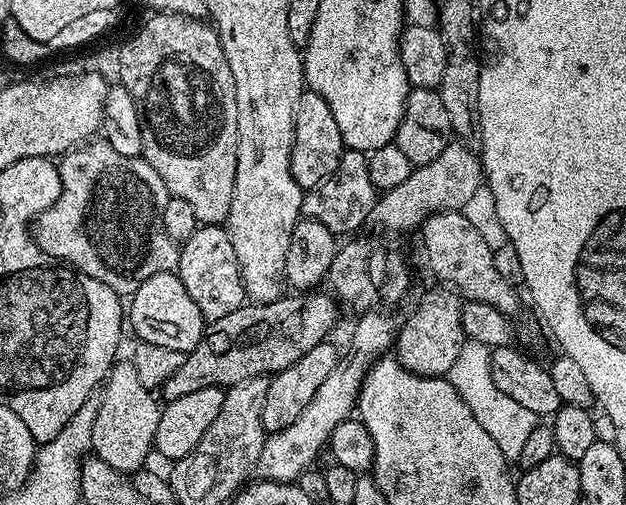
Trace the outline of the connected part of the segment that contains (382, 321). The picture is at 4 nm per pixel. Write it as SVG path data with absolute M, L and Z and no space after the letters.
M368 311L358 318L355 330L351 333L351 354L344 356L334 371L317 387L317 395L301 411L301 415L281 431L270 434L263 442L259 456L257 473L268 481L295 483L299 476L319 457L319 452L328 448L333 431L342 421L348 420L356 412L359 403L359 392L367 373L376 361L394 346L397 336L397 321L387 313Z

